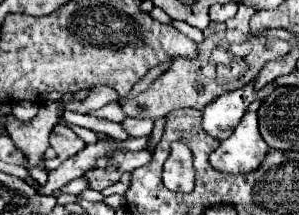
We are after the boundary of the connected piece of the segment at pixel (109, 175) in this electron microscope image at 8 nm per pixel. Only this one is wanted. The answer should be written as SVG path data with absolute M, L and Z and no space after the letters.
M110 151L108 157L98 159L98 163L84 175L90 189L102 191L108 185L114 185L122 173L134 171L136 167L146 165L152 159L148 151Z

